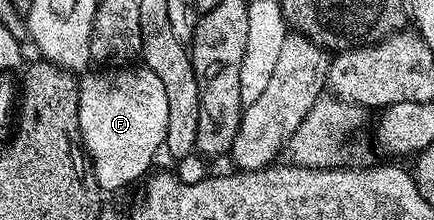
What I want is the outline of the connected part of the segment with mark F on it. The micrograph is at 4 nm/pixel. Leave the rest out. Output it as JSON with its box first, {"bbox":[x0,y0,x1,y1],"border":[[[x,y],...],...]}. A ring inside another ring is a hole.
{"bbox":[79,64,168,190],"border":[[[135,64],[130,68],[95,68],[79,78],[79,127],[83,137],[83,149],[87,152],[95,182],[100,190],[119,190],[139,177],[142,179],[152,169],[150,166],[155,153],[164,149],[168,111],[165,87],[161,85],[157,72],[145,65]]]}

